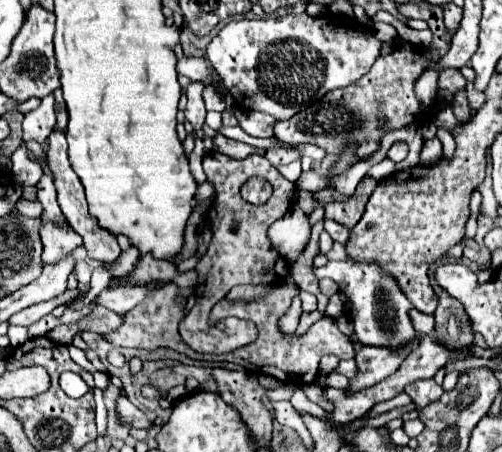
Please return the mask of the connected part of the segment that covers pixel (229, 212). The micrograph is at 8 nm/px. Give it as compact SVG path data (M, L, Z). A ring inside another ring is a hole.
M210 152L208 156L204 156L202 166L208 176L208 182L216 190L214 202L206 214L206 222L212 230L212 240L206 254L196 264L196 272L198 272L196 304L190 308L188 316L182 320L180 334L196 352L212 352L212 346L224 346L224 342L220 342L220 322L214 326L208 322L212 306L218 300L222 300L230 288L238 284L276 284L276 282L282 282L288 274L286 262L270 246L266 230L274 220L282 218L284 212L290 208L288 192L292 188L292 182L286 180L260 154L252 154L244 160L234 160L226 154ZM254 176L264 178L274 188L270 200L262 206L250 204L240 196L242 184Z

